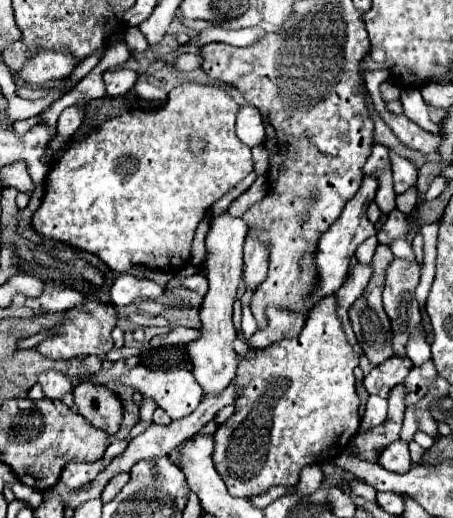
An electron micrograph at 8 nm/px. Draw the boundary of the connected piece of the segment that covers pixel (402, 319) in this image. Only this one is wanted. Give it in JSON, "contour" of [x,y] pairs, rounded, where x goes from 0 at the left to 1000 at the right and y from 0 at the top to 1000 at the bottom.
{"contour":[[[872,498],[850,525],[845,591],[863,614],[868,672],[876,687],[894,687],[894,664],[929,622],[916,556],[925,548],[925,510],[916,502]]]}

